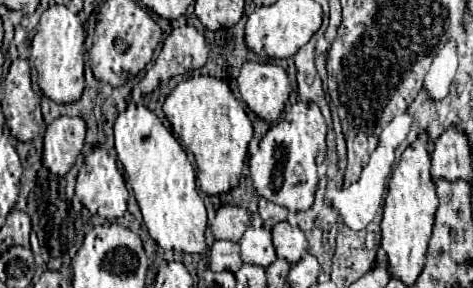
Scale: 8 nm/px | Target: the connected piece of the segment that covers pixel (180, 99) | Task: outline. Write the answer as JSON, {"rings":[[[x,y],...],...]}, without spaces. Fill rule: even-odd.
{"rings":[[[193,75],[169,93],[163,103],[163,113],[171,123],[173,135],[195,155],[201,191],[219,195],[235,189],[245,165],[247,145],[253,139],[253,127],[243,103],[233,97],[229,85],[209,75]]]}

